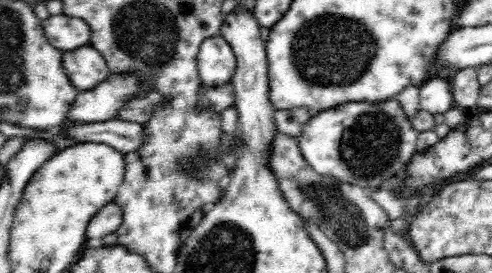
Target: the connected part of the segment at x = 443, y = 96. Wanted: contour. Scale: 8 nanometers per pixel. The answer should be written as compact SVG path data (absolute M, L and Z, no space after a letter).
M439 74L432 75L418 87L422 110L436 115L436 113L444 113L455 108L450 83Z

